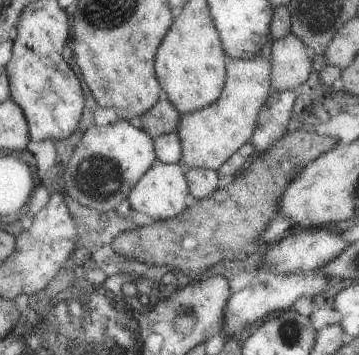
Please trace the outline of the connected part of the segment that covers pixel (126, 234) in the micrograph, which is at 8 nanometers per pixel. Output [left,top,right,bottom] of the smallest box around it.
[109,129,337,280]

